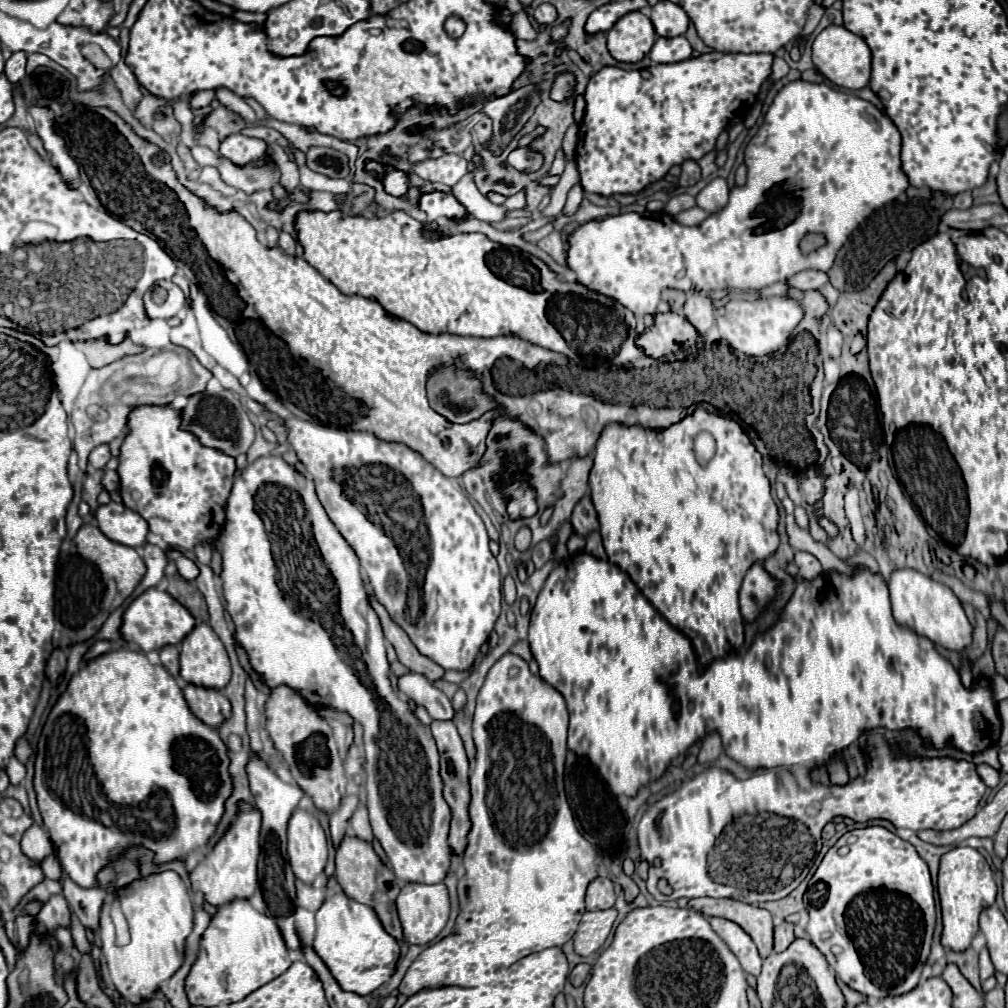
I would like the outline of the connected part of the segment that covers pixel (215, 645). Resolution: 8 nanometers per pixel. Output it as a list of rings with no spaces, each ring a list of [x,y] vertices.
[[[196,624],[180,644],[180,676],[184,682],[224,690],[230,682],[230,660],[214,630]]]

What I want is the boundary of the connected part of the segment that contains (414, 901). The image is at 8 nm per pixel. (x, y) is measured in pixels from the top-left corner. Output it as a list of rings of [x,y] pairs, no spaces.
[[[406,884],[396,898],[404,936],[410,944],[430,944],[446,926],[450,916],[450,900],[444,884]]]

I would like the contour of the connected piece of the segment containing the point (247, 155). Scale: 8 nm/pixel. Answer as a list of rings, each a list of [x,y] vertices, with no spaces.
[[[232,134],[220,144],[220,154],[232,160],[236,166],[246,164],[268,164],[272,158],[268,156],[268,144],[260,138],[248,138],[244,134]]]

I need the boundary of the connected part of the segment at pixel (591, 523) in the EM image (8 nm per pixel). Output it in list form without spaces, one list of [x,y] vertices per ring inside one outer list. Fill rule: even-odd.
[[[588,494],[576,504],[570,522],[572,522],[574,530],[582,536],[588,536],[590,532],[598,530],[598,516],[596,516],[596,510],[594,510],[592,500],[590,500]]]

